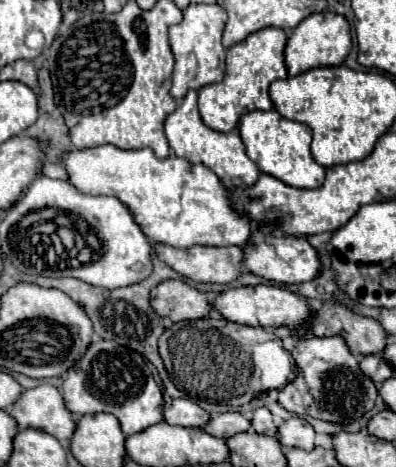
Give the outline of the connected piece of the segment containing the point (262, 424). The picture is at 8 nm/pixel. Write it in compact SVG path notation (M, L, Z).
M266 407L256 409L252 417L252 429L260 435L278 435L278 427L272 421L272 413Z

